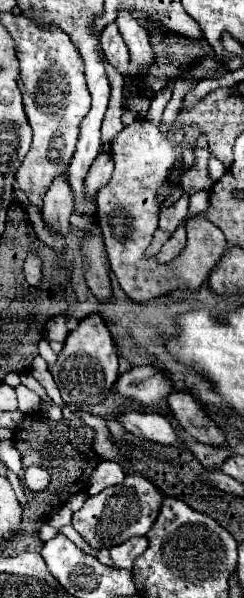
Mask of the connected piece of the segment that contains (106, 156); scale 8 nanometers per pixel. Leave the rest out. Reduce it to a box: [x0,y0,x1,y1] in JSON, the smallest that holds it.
[86,153,114,197]

